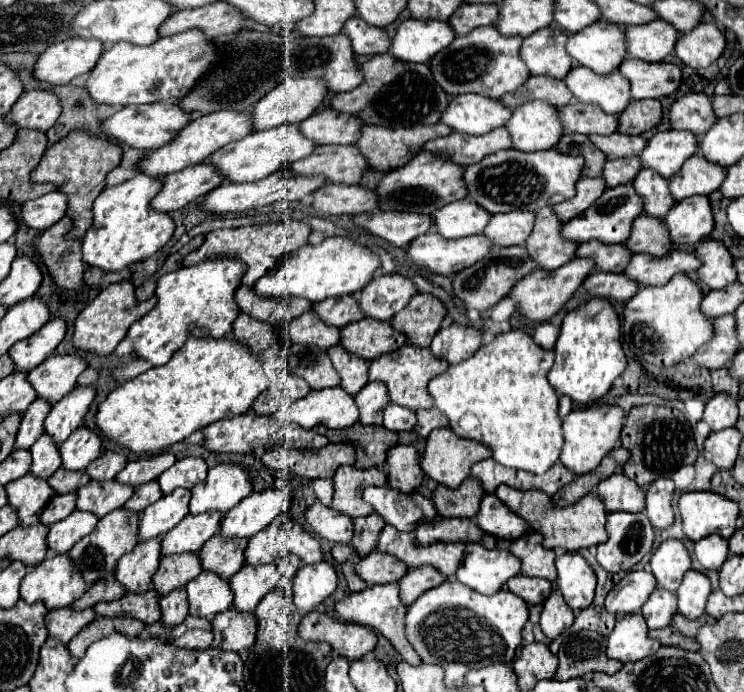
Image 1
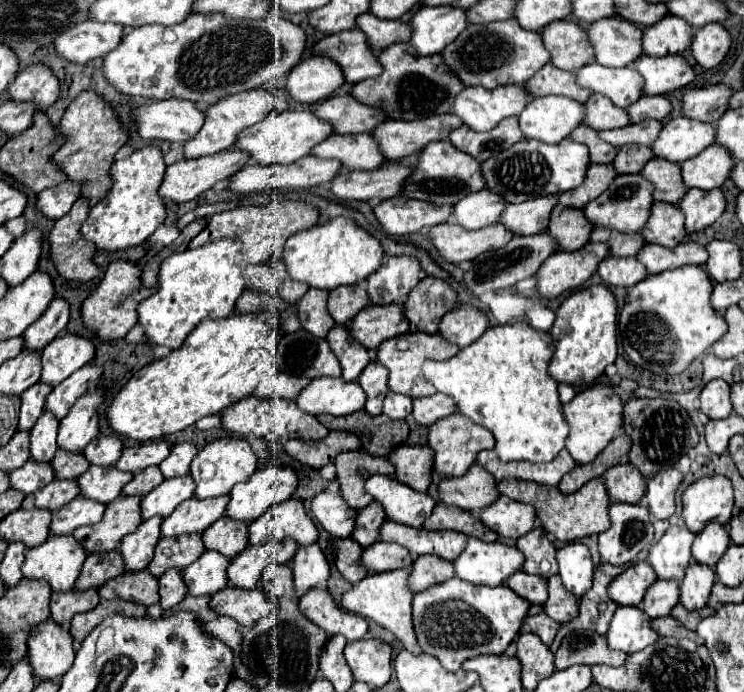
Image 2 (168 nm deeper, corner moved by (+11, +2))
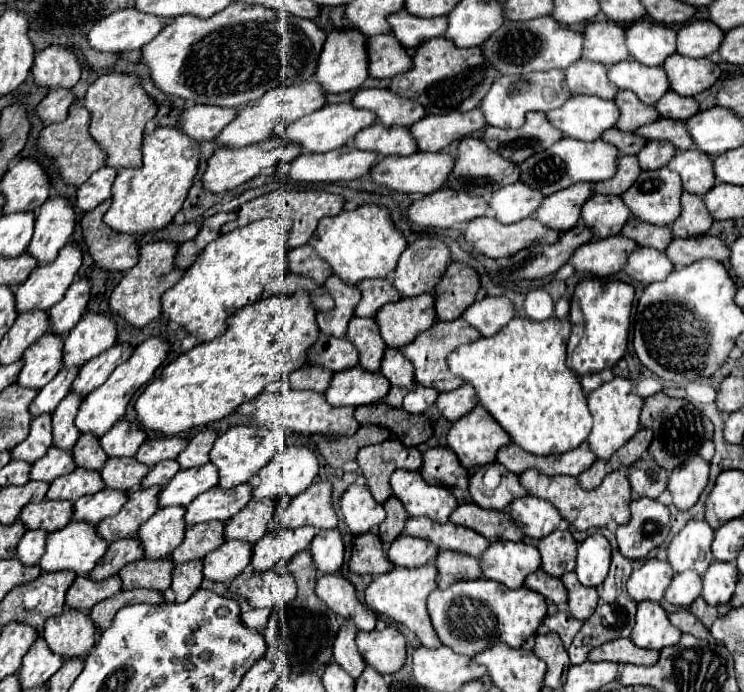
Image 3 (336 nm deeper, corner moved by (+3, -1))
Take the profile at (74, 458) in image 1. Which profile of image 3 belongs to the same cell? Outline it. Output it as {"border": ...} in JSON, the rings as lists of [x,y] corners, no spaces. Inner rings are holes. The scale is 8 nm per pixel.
{"border":[[[149,338],[143,344],[139,344],[131,358],[127,362],[123,362],[121,366],[117,366],[113,370],[113,374],[107,378],[105,384],[101,384],[97,390],[93,390],[93,394],[89,394],[89,398],[85,398],[79,406],[77,418],[75,418],[75,428],[81,434],[93,434],[95,438],[101,438],[115,422],[119,422],[125,414],[125,408],[129,404],[129,400],[133,398],[133,394],[151,380],[151,376],[155,374],[155,370],[163,364],[163,360],[167,358],[167,350],[169,350],[169,342],[165,338]]]}

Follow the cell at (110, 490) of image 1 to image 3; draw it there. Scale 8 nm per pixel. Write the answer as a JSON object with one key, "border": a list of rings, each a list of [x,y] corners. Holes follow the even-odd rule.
{"border":[[[109,458],[99,474],[105,482],[105,488],[125,492],[137,488],[147,472],[149,466],[141,466],[135,458]]]}

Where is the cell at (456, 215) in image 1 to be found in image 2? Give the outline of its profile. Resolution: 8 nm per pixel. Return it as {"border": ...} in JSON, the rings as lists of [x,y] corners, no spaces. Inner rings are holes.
{"border":[[[489,191],[469,193],[453,207],[453,221],[467,229],[481,229],[487,225],[495,225],[505,211],[507,203],[501,203],[497,195],[489,195]]]}

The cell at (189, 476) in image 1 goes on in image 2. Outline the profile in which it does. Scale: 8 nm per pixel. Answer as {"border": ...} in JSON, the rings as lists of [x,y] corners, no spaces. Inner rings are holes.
{"border":[[[179,443],[179,445],[175,445],[171,449],[171,455],[159,465],[163,475],[165,475],[165,479],[185,475],[189,471],[189,465],[191,465],[195,455],[197,455],[197,447],[193,443]]]}

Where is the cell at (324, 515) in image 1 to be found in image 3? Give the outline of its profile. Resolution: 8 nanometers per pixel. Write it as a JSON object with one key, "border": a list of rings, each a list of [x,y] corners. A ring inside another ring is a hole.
{"border":[[[349,486],[339,500],[339,510],[353,534],[365,534],[377,528],[385,518],[383,506],[373,500],[367,486]]]}

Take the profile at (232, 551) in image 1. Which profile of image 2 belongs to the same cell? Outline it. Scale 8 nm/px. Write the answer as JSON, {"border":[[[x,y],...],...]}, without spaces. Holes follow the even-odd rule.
{"border":[[[229,517],[217,519],[211,527],[205,529],[203,541],[207,549],[215,549],[227,557],[239,555],[247,543],[249,543],[249,533],[247,533],[247,523],[233,521]]]}

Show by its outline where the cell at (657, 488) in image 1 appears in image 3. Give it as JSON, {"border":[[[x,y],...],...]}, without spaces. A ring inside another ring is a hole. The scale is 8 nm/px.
{"border":[[[693,456],[681,466],[677,466],[677,470],[671,472],[667,482],[673,506],[679,510],[689,510],[691,506],[695,506],[707,480],[709,480],[709,464],[699,456]]]}

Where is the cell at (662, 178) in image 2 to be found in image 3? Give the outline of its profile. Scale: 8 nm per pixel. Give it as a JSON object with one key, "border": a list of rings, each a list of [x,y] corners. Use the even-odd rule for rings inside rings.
{"border":[[[685,150],[685,152],[677,152],[669,164],[669,170],[677,172],[681,176],[683,182],[683,190],[689,194],[707,194],[713,184],[713,168],[711,168],[711,160],[705,154],[697,154],[697,150]]]}

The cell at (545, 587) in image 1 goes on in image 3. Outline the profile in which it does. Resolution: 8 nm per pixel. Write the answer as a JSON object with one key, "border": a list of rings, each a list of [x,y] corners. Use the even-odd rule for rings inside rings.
{"border":[[[537,570],[537,572],[529,574],[529,576],[525,578],[525,586],[527,586],[529,590],[539,592],[545,600],[549,600],[549,602],[553,602],[553,604],[557,604],[557,606],[567,602],[567,594],[565,594],[563,582],[561,582],[559,578],[555,578],[555,576],[545,574],[543,570]]]}

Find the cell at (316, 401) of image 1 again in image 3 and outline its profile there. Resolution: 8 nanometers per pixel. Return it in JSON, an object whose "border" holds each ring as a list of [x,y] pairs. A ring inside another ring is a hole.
{"border":[[[343,370],[333,374],[331,384],[325,392],[325,398],[331,406],[367,406],[385,398],[389,390],[387,378],[381,378],[379,372],[369,374],[367,370]]]}

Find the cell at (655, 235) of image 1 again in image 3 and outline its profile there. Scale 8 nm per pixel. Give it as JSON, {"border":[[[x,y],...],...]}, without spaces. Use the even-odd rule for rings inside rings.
{"border":[[[685,194],[681,196],[681,214],[671,224],[673,238],[695,238],[705,234],[711,228],[713,220],[709,220],[709,214],[705,214],[705,204],[701,202],[701,196]]]}

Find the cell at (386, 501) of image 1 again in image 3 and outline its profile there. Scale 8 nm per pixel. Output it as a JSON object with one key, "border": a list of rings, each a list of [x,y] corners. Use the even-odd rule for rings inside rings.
{"border":[[[395,470],[391,490],[393,496],[403,502],[409,516],[429,516],[433,522],[445,524],[457,508],[457,500],[449,488],[425,484],[419,472]]]}

